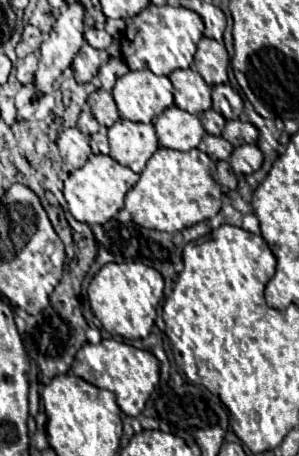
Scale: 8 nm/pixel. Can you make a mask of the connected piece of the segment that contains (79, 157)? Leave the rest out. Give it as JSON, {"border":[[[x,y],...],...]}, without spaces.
{"border":[[[66,128],[58,140],[56,140],[58,148],[60,148],[60,156],[66,164],[80,168],[86,164],[86,160],[90,158],[92,150],[88,144],[88,138],[78,130],[78,128]]]}

